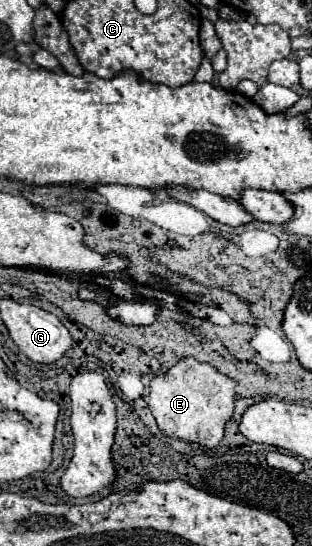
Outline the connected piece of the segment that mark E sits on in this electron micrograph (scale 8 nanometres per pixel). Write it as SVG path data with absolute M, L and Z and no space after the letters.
M180 358L168 372L150 382L148 408L166 436L214 448L224 436L224 424L234 412L234 380L196 358Z

